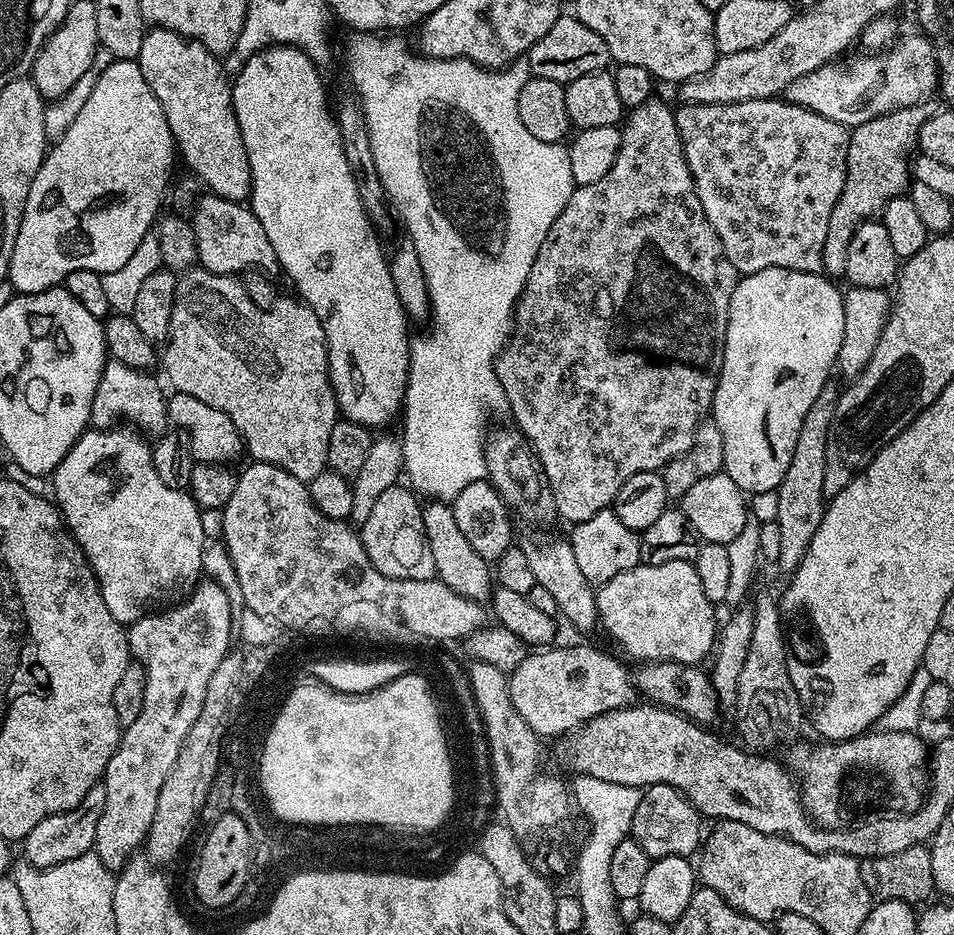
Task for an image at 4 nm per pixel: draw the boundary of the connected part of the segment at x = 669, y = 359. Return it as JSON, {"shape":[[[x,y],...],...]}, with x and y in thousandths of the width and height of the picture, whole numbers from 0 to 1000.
{"shape":[[[691,105],[661,117],[652,133],[646,172],[644,178],[639,178],[635,190],[601,200],[597,216],[593,216],[589,229],[585,229],[581,242],[577,242],[577,250],[572,250],[572,259],[568,259],[564,276],[560,276],[556,297],[551,297],[551,306],[539,330],[537,358],[520,382],[520,403],[526,409],[526,417],[532,427],[531,440],[537,441],[541,448],[540,457],[558,474],[562,489],[568,494],[572,516],[577,516],[577,524],[581,528],[583,551],[588,557],[596,556],[596,561],[603,563],[614,558],[614,554],[623,554],[623,550],[645,536],[648,524],[652,524],[652,519],[659,511],[665,511],[665,507],[692,505],[706,490],[723,481],[734,450],[743,444],[746,434],[752,396],[759,386],[765,319],[771,309],[773,298],[770,284],[765,276],[761,276],[757,259],[748,242],[744,242],[736,225],[736,216],[732,216],[727,190],[717,168],[717,153],[709,134],[708,119],[703,114],[700,117]]]}

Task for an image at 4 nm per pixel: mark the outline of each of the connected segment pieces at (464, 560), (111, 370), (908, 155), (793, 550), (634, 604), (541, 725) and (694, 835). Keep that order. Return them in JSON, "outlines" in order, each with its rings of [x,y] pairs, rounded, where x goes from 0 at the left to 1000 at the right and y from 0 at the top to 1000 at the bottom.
{"outlines":[[[[450,534],[442,542],[442,563],[451,580],[451,593],[455,593],[459,619],[490,642],[510,643],[518,632],[517,609],[513,600],[507,599],[505,593],[500,593],[497,584],[493,584],[493,579],[484,572],[473,538]]],[[[118,383],[114,384],[107,396],[103,417],[99,417],[99,430],[94,439],[95,457],[115,458],[123,451],[133,451],[152,463],[167,463],[177,452],[176,429],[167,409],[154,401],[157,401],[154,397],[137,394]]],[[[965,109],[942,116],[892,138],[887,165],[887,195],[874,220],[874,229],[870,229],[870,242],[867,243],[866,259],[862,267],[863,290],[869,296],[884,296],[887,267],[899,242],[921,232],[930,218],[953,204],[954,172],[961,161],[966,135],[977,125],[979,116],[975,112],[976,110]]],[[[875,410],[864,412],[862,421],[853,426],[853,434],[849,434],[845,443],[845,451],[841,451],[841,461],[836,464],[836,477],[832,477],[832,490],[828,490],[828,499],[824,503],[824,511],[820,511],[817,522],[811,527],[813,534],[813,550],[811,557],[820,571],[819,595],[816,607],[823,614],[833,612],[841,601],[845,588],[849,584],[849,575],[857,567],[864,553],[866,532],[864,517],[866,516],[866,468],[870,464],[870,451],[874,447],[878,415]]],[[[724,599],[694,601],[693,603],[670,602],[666,607],[644,614],[639,622],[625,629],[625,657],[628,671],[637,675],[637,680],[654,693],[655,703],[664,702],[667,708],[691,708],[704,706],[708,710],[733,711],[741,707],[753,683],[752,651],[740,640],[732,610]]],[[[604,689],[601,693],[587,692],[574,691],[569,695],[555,696],[547,712],[543,712],[543,717],[532,723],[537,754],[543,759],[543,764],[547,764],[547,768],[551,768],[556,781],[560,781],[567,789],[591,786],[594,788],[624,766],[659,756],[669,744],[664,724],[654,716],[653,705],[645,706],[639,698],[632,697],[629,693],[619,693],[616,689]]],[[[683,839],[680,843],[674,844],[669,858],[669,867],[665,871],[662,880],[661,897],[667,898],[683,920],[699,916],[724,917],[725,910],[730,906],[731,910],[736,903],[734,880],[736,880],[734,870],[715,848],[706,845],[706,841]]]]}

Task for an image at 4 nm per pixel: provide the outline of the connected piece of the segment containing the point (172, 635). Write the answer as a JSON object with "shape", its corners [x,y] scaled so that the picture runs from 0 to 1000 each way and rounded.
{"shape":[[[214,618],[194,641],[171,652],[156,655],[154,659],[133,668],[132,675],[135,698],[151,711],[153,738],[145,768],[140,768],[140,772],[136,772],[136,776],[127,782],[124,798],[107,831],[111,862],[107,862],[107,875],[103,875],[99,910],[116,930],[129,928],[144,914],[157,888],[157,879],[161,879],[161,865],[166,862],[170,836],[174,836],[174,828],[178,828],[182,815],[187,815],[187,806],[191,802],[195,785],[199,785],[199,776],[203,776],[203,772],[208,772],[208,764],[212,764],[216,751],[216,734],[220,734],[220,725],[224,717],[229,717],[229,708],[233,708],[233,704],[241,695],[242,689],[239,688],[243,684],[243,676],[245,680],[243,642],[233,626]]]}

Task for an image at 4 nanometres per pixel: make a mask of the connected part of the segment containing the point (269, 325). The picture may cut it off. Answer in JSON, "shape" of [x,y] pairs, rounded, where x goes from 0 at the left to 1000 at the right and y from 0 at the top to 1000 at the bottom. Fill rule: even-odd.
{"shape":[[[209,284],[197,288],[196,291],[188,292],[184,302],[184,324],[180,326],[178,336],[178,353],[172,372],[172,398],[181,412],[183,418],[191,421],[199,421],[199,426],[208,426],[216,430],[216,434],[224,434],[224,439],[233,439],[245,451],[252,470],[258,483],[264,487],[265,493],[274,496],[286,496],[304,507],[308,511],[320,516],[333,511],[344,501],[344,478],[346,477],[346,460],[350,460],[354,448],[352,435],[352,422],[348,416],[348,410],[344,407],[344,367],[342,357],[338,353],[338,344],[333,344],[333,336],[325,332],[322,325],[313,320],[306,321],[290,320],[285,329],[271,329],[262,323],[262,314],[258,314],[255,303],[246,294],[234,295],[217,291]]]}

